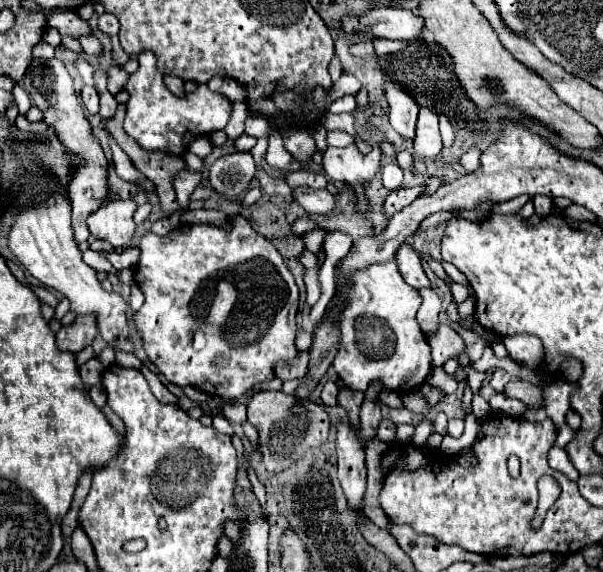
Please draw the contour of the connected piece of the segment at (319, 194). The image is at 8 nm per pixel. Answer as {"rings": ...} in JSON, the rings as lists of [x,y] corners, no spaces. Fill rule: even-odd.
{"rings":[[[295,188],[293,190],[295,200],[309,212],[309,214],[321,214],[331,216],[337,208],[335,196],[331,196],[327,190],[313,190],[313,188]]]}

